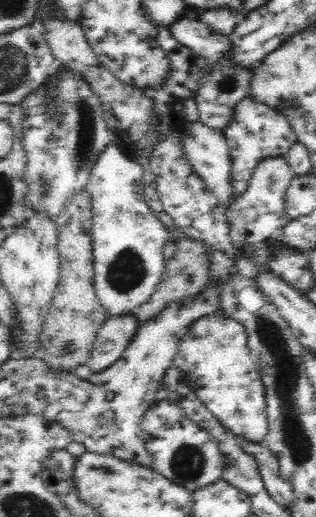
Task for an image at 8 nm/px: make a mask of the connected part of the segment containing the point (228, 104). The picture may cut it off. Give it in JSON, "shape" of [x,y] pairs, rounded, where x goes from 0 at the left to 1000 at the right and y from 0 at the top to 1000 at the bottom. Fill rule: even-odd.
{"shape":[[[570,33],[535,54],[541,54],[538,64],[547,66],[547,74],[560,75],[570,87],[604,93],[623,108],[639,110],[658,122],[665,139],[652,145],[649,159],[623,170],[623,176],[614,176],[611,190],[630,217],[627,234],[668,250],[703,255],[725,242],[753,199],[763,191],[785,188],[804,132],[737,124],[728,66],[699,66],[630,37],[604,39]]]}

